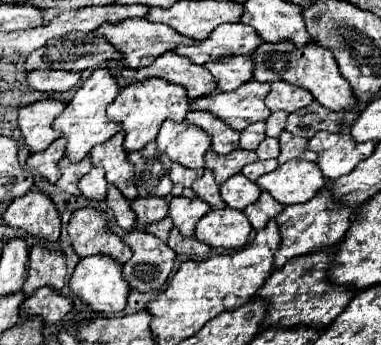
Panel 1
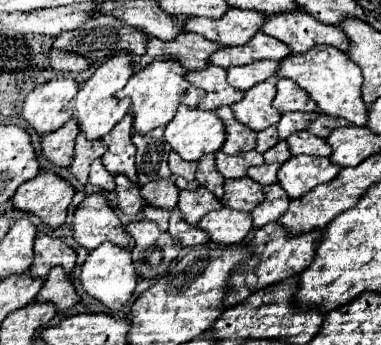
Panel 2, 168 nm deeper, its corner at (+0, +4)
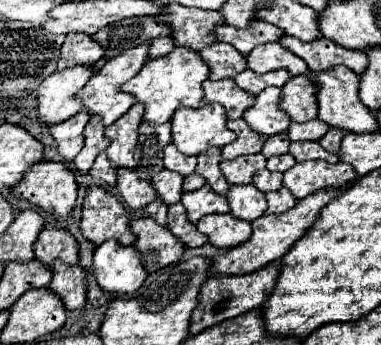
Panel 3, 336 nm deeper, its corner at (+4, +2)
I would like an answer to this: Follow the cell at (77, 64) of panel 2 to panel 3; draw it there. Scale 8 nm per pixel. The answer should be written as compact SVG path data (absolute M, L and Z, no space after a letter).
M68 34L62 48L60 48L60 60L58 70L72 68L76 64L80 66L92 66L104 56L104 50L98 42L94 42L86 34Z

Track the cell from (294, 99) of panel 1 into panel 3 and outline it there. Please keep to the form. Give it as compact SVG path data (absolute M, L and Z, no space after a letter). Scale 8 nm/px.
M292 76L280 94L280 108L294 120L294 122L308 122L316 118L318 104L314 98L312 82L302 76Z

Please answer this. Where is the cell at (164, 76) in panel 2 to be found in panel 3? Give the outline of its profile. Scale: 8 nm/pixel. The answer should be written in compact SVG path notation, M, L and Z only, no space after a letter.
M174 48L162 58L148 60L142 70L130 78L122 90L132 94L144 106L144 122L162 124L168 122L176 108L198 108L202 102L202 82L208 78L208 66L190 48Z

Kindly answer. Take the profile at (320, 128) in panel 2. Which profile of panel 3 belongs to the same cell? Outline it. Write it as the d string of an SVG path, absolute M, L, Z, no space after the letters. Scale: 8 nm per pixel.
M330 128L330 130L318 140L318 144L324 146L324 150L328 150L328 152L338 154L338 148L340 148L340 140L342 140L342 136L344 136L344 130L342 130L342 128Z

